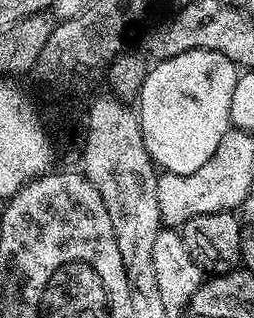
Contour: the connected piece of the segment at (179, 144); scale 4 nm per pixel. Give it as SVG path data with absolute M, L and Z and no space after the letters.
M186 50L174 58L157 60L140 87L138 115L148 151L157 169L179 176L194 174L230 130L230 98L238 69L220 52Z

